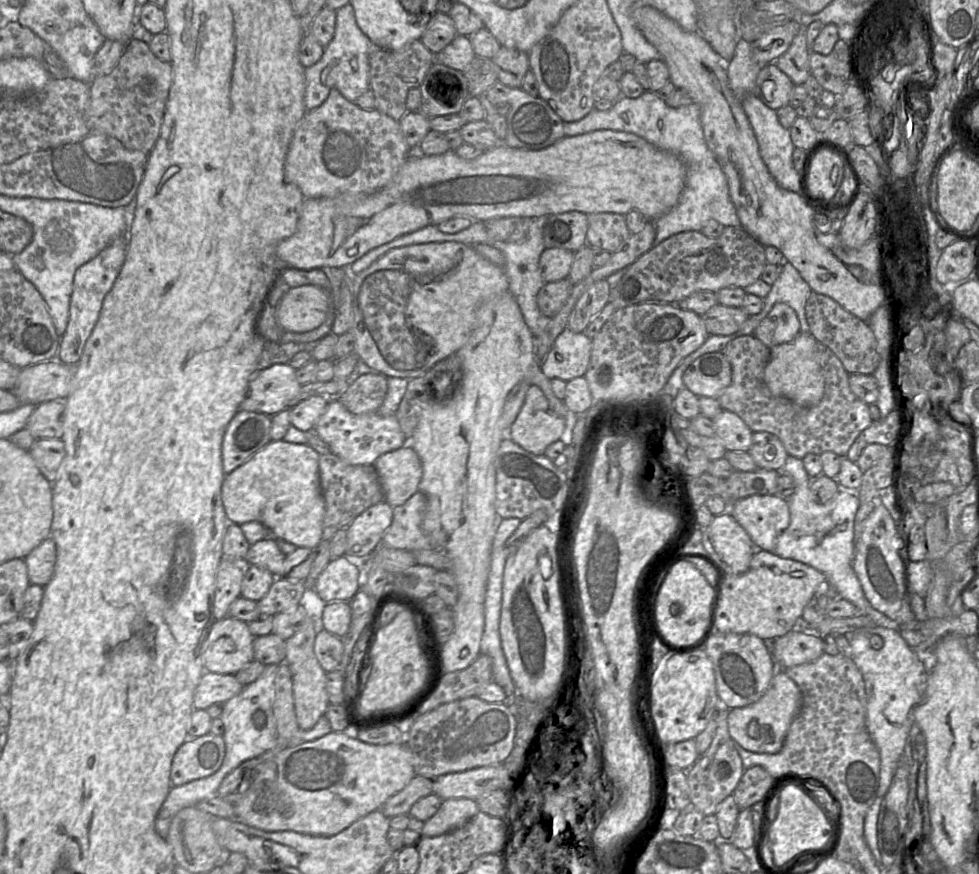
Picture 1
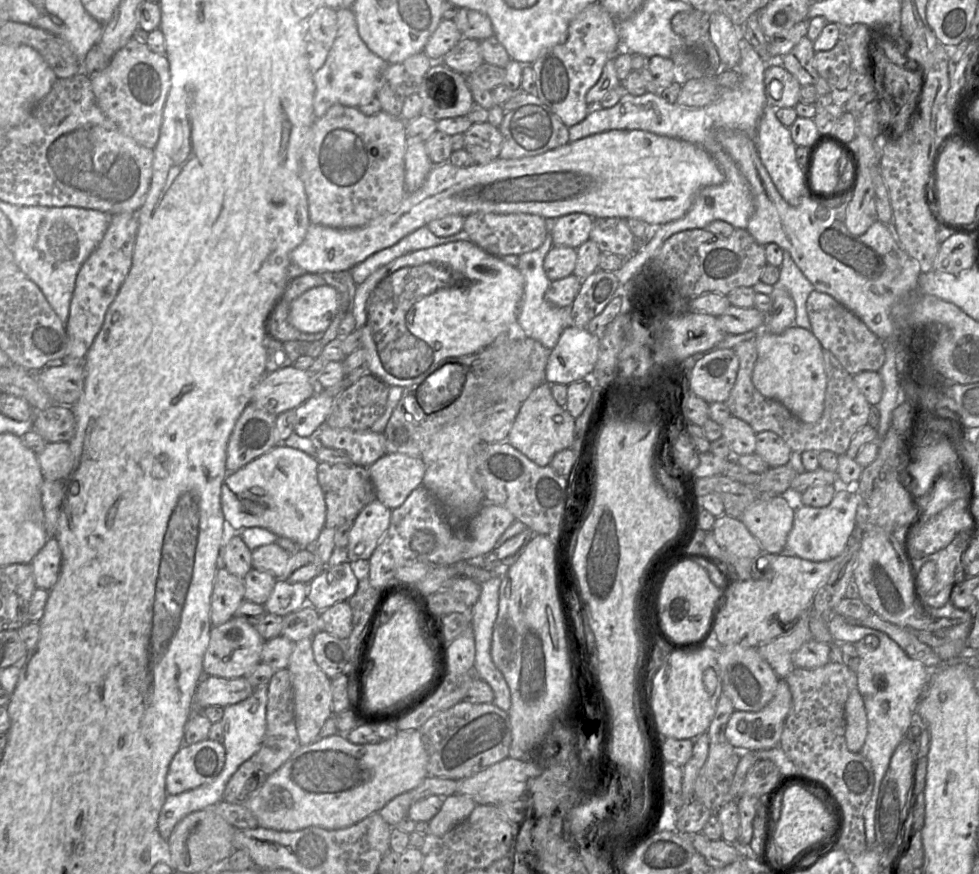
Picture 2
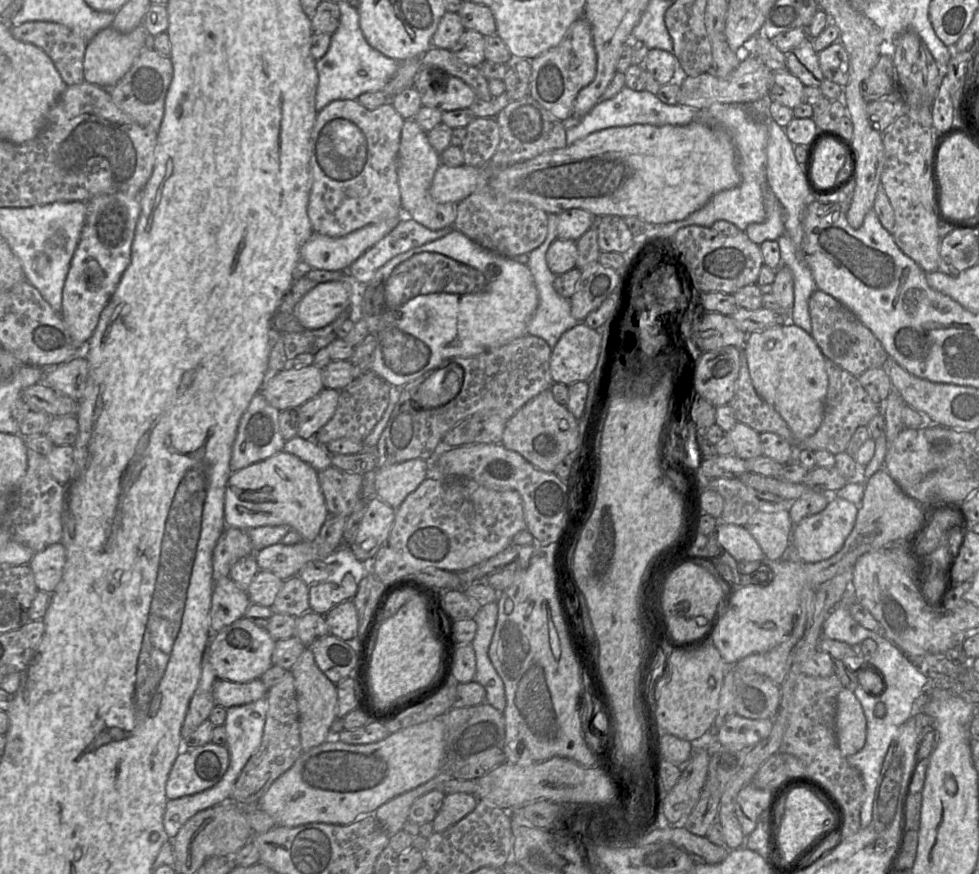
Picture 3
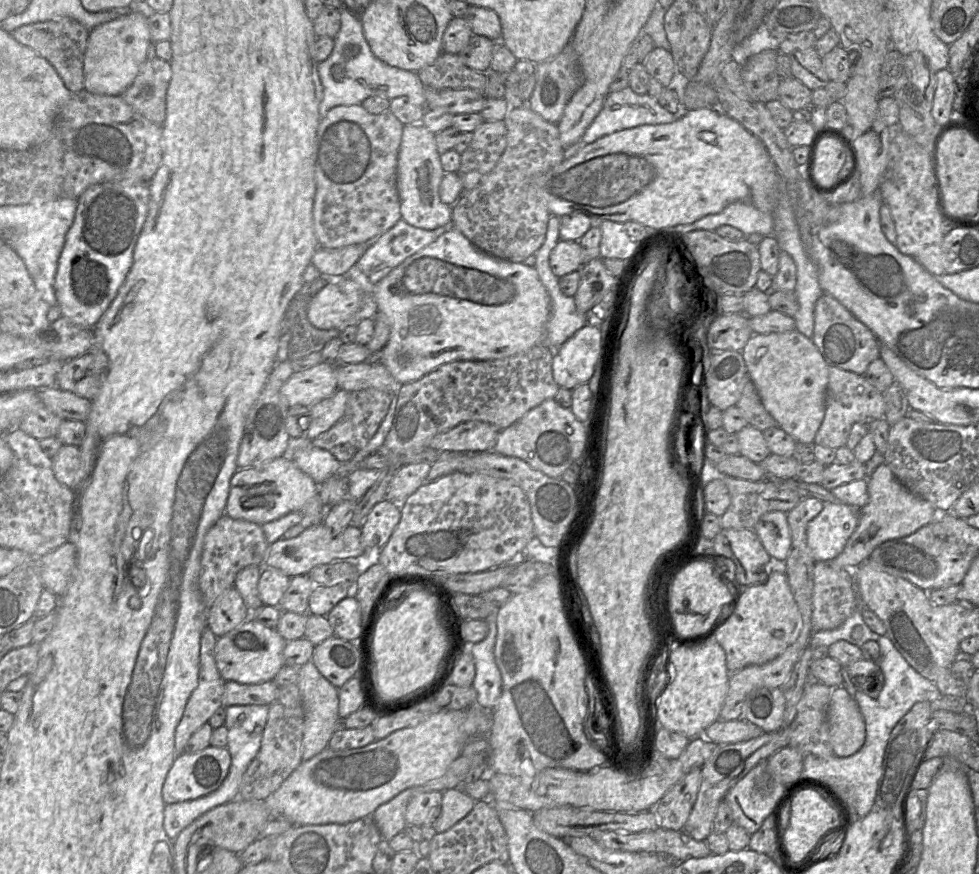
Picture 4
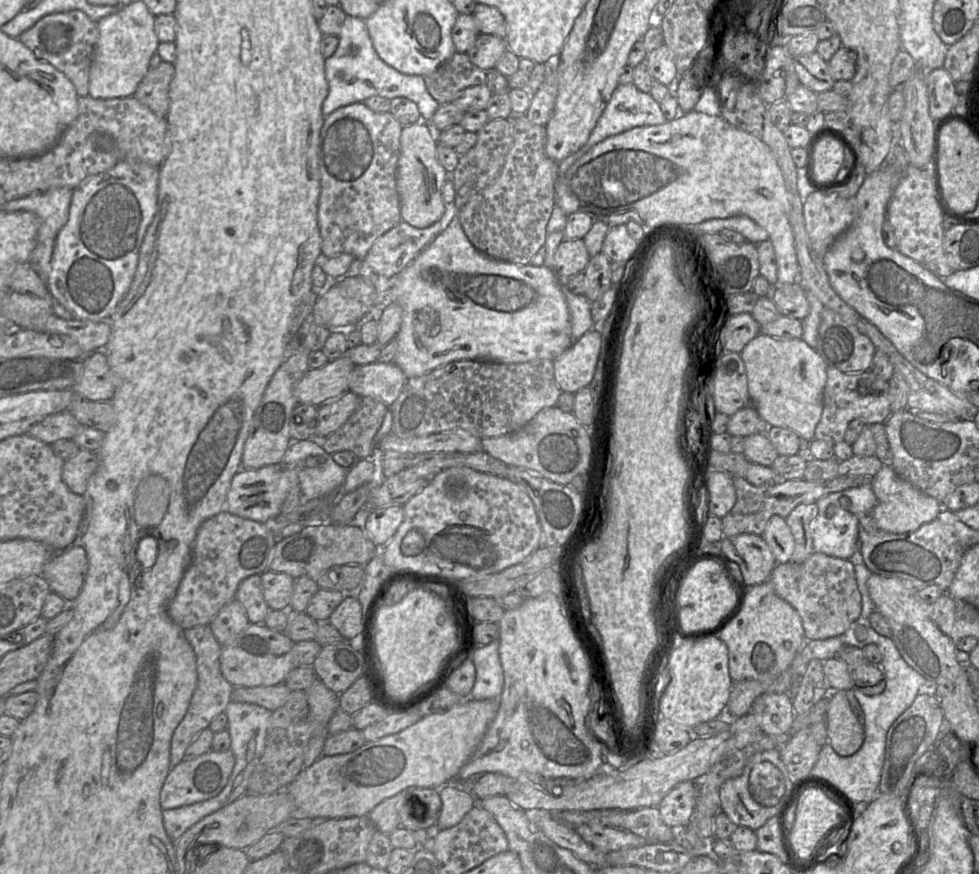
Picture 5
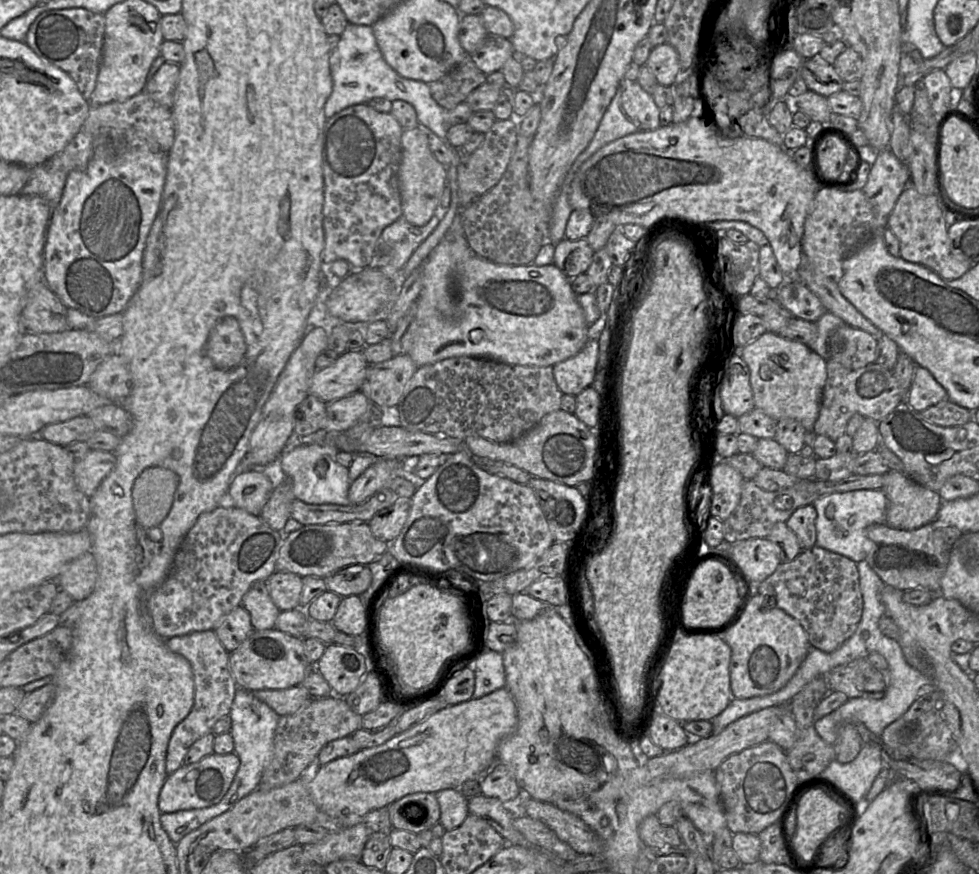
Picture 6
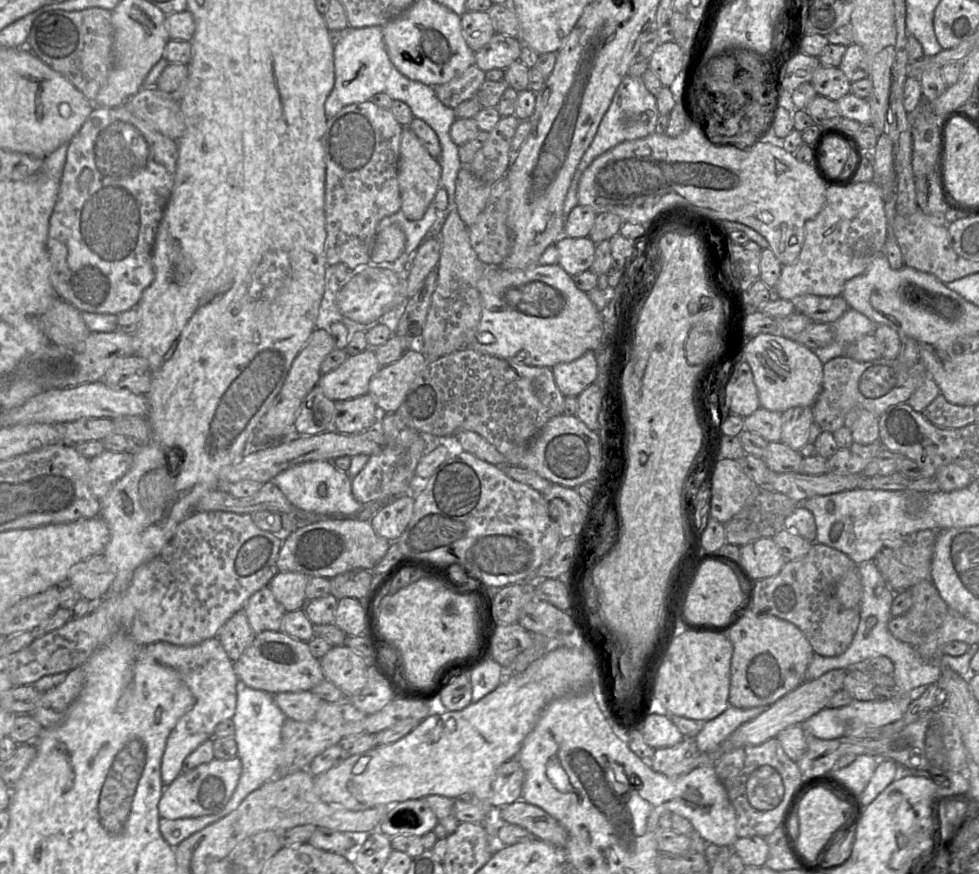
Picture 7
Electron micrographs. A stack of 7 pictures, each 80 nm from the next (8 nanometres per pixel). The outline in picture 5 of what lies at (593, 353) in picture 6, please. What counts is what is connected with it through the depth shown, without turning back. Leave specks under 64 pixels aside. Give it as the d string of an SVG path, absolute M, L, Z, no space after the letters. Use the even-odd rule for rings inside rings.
M590 330L553 361L555 381L562 392L576 394L590 386L601 340L599 332Z

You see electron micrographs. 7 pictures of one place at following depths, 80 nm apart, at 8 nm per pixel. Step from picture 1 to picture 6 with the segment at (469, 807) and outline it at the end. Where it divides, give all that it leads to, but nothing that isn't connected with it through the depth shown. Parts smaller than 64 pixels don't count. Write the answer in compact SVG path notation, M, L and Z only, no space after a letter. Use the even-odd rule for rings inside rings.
M444 789L435 796L440 806L439 822L445 831L458 828L469 815L468 798L458 789Z

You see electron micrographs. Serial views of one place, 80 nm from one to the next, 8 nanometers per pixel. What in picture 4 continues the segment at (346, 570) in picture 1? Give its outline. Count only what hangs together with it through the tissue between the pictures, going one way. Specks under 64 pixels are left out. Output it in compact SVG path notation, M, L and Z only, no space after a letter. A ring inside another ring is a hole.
M338 583L333 586L315 585L308 599L308 613L327 616L344 598L349 596L354 583Z

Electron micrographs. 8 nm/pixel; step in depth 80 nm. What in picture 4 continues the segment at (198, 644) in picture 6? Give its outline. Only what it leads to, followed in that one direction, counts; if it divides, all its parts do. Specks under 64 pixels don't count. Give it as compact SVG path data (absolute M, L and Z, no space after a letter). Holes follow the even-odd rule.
M205 627L200 638L200 657L199 657L199 674L198 684L191 693L185 706L183 715L176 727L174 736L174 745L176 755L185 750L185 746L190 737L204 724L208 723L214 712L222 707L222 696L224 692L225 681L219 674L215 662L215 645L217 637L212 631Z

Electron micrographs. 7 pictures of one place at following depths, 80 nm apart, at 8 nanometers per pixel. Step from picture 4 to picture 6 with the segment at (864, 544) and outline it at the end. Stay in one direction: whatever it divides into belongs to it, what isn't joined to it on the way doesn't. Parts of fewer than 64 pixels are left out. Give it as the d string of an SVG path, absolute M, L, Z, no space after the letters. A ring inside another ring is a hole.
M895 470L884 474L882 491L888 500L885 524L899 530L914 530L935 521L943 502L938 492Z

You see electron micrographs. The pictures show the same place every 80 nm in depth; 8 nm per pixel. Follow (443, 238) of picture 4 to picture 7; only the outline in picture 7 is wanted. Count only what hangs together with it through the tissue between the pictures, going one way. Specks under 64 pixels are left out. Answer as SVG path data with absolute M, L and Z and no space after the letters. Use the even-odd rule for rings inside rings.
M486 265L477 283L482 301L482 313L468 349L488 354L508 362L530 367L548 367L577 360L587 351L602 346L603 321L601 313L585 292L580 291L561 266L540 265L523 270L503 270L499 265Z

